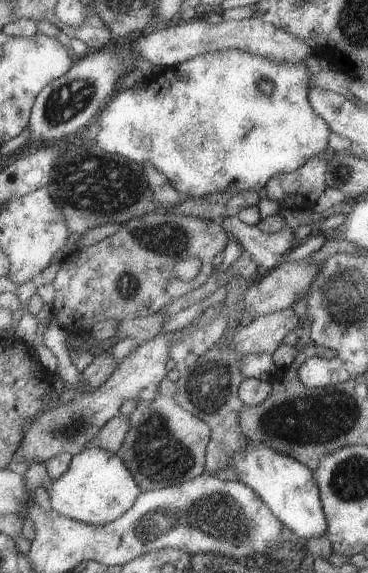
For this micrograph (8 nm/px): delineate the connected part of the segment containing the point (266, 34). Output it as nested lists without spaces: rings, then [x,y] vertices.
[[[204,16],[186,21],[175,21],[163,30],[150,29],[143,34],[135,35],[125,40],[113,41],[102,50],[89,51],[82,56],[74,58],[73,64],[68,72],[51,80],[36,95],[27,128],[29,138],[32,140],[68,140],[76,132],[83,130],[98,116],[103,106],[106,106],[116,92],[116,85],[128,72],[135,69],[134,60],[139,58],[154,66],[168,68],[176,66],[181,62],[194,58],[199,54],[212,53],[220,49],[238,49],[248,54],[264,56],[272,62],[290,62],[290,64],[304,64],[310,72],[310,78],[314,80],[315,86],[324,90],[334,91],[336,94],[351,99],[352,92],[349,88],[351,79],[342,71],[325,66],[313,48],[300,38],[274,28],[272,24],[252,18],[227,19],[221,23],[206,22]]]

